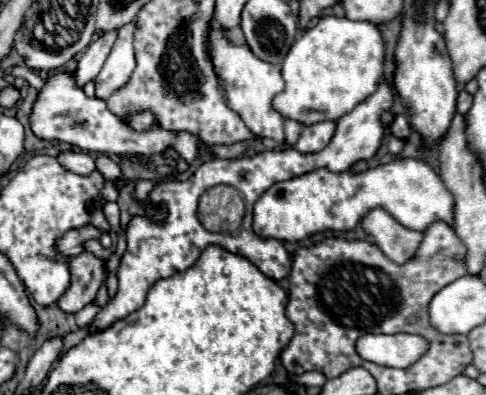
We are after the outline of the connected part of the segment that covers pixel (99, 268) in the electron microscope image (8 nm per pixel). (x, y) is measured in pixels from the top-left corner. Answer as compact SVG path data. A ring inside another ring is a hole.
M81 254L69 260L69 272L71 272L71 284L57 300L57 306L67 314L75 314L83 306L95 300L101 282L107 278L107 270L105 270L105 262L99 260L83 262L83 254Z

